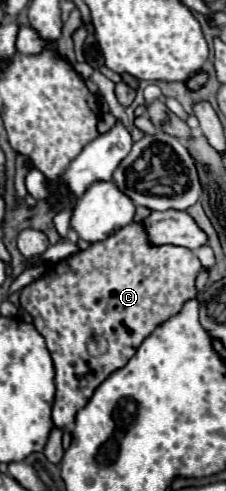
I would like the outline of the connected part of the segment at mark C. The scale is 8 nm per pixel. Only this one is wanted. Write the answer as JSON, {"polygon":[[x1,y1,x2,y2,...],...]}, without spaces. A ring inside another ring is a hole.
{"polygon":[[132,222,132,224,124,226,124,228,120,228,118,232,110,234,106,240,92,244,88,250,82,250,82,252,74,254,74,256,68,256,68,258,62,260,62,262,50,264,48,270,46,270,46,274,44,274,42,278,38,278,36,282,32,282,32,284,28,284,26,288,22,288,22,292,20,292,20,306,34,318,34,326,36,326,36,330,44,336,46,346,48,346,48,350,50,350,50,356,52,356,52,360,54,360,54,370,56,370,56,378,54,378,54,382,56,382,56,396,54,396,54,408,52,408,52,422,54,422,56,428,64,430,66,424,72,424,74,418,76,418,76,414,78,414,78,410,82,410,82,408,88,404,88,400,90,400,90,396,94,394,94,390,96,390,112,372,116,372,118,368,124,368,124,366,128,364,128,360,136,354,134,344,142,344,142,342,154,332,156,326,160,326,160,324,164,324,168,318,176,316,176,314,182,310,182,306,184,306,190,298,196,296,194,280,196,280,196,276,198,276,200,270,202,270,200,260,194,256,192,250,182,248,182,246,170,246,170,244,166,244,166,246,150,246,148,240,146,240,146,232,144,232,142,224],[88,348,98,348,98,356,92,356,92,354,88,352]]}

